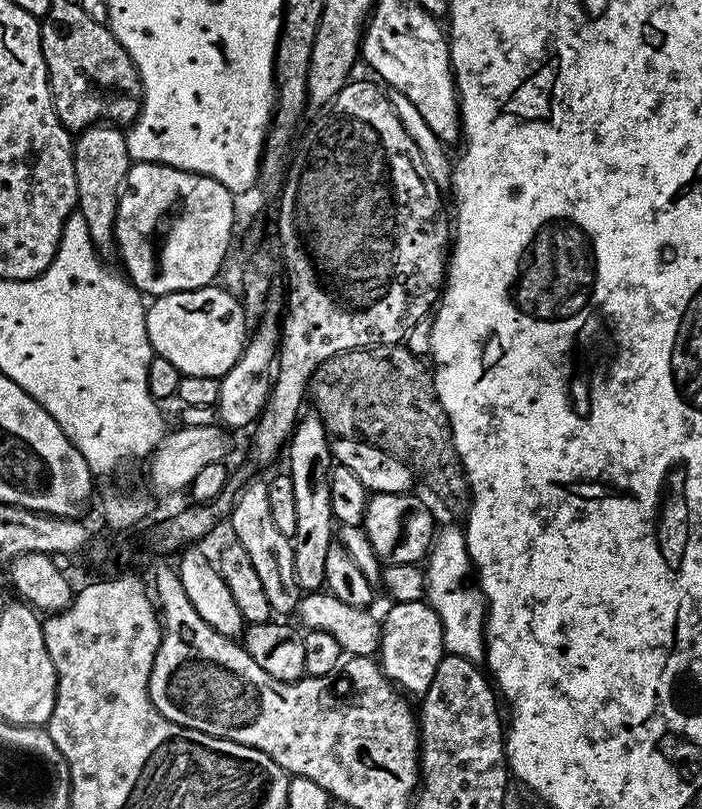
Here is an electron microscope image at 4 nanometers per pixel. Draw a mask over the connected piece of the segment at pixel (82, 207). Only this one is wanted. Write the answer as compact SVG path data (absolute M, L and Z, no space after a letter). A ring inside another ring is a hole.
M108 122L91 124L75 137L72 145L74 158L74 178L76 179L76 207L86 218L90 229L90 242L94 242L101 257L117 251L116 215L120 201L120 188L133 160L128 153L128 137L119 127Z

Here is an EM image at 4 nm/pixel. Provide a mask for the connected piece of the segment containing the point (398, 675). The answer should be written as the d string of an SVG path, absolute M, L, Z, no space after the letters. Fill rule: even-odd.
M424 600L393 603L391 607L381 619L379 666L397 689L423 694L434 678L434 670L438 670L438 662L446 655L441 619Z

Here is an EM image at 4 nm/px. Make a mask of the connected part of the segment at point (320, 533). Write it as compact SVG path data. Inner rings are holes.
M315 414L301 415L298 423L293 427L290 437L290 443L286 448L286 456L288 452L288 468L286 468L287 475L292 477L293 490L294 490L294 507L295 517L297 518L297 529L294 530L294 534L290 537L292 541L292 549L294 550L294 574L296 575L296 581L300 587L301 593L311 593L325 587L324 575L326 574L326 554L329 553L330 546L334 541L334 528L332 532L332 524L334 525L334 517L332 515L332 507L330 506L330 484L328 477L330 475L330 469L333 467L334 461L332 459L332 449L330 447L330 433L324 429L324 423L321 422L320 417Z

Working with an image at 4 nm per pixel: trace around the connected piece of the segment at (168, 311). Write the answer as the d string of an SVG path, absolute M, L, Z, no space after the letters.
M223 286L157 296L147 305L146 330L153 353L170 358L183 376L222 377L240 360L250 327L241 301Z

